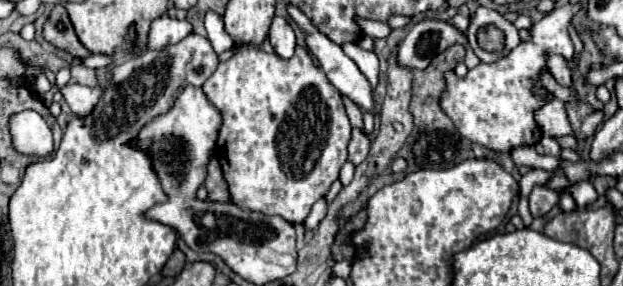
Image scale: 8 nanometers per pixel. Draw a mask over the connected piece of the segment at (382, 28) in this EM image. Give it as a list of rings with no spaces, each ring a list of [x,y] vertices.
[[[357,18],[357,22],[359,22],[359,26],[361,26],[361,30],[367,34],[367,36],[371,36],[371,38],[387,38],[389,34],[391,34],[391,26],[389,24],[385,24],[385,22],[373,22],[373,20],[361,20],[361,18]]]

